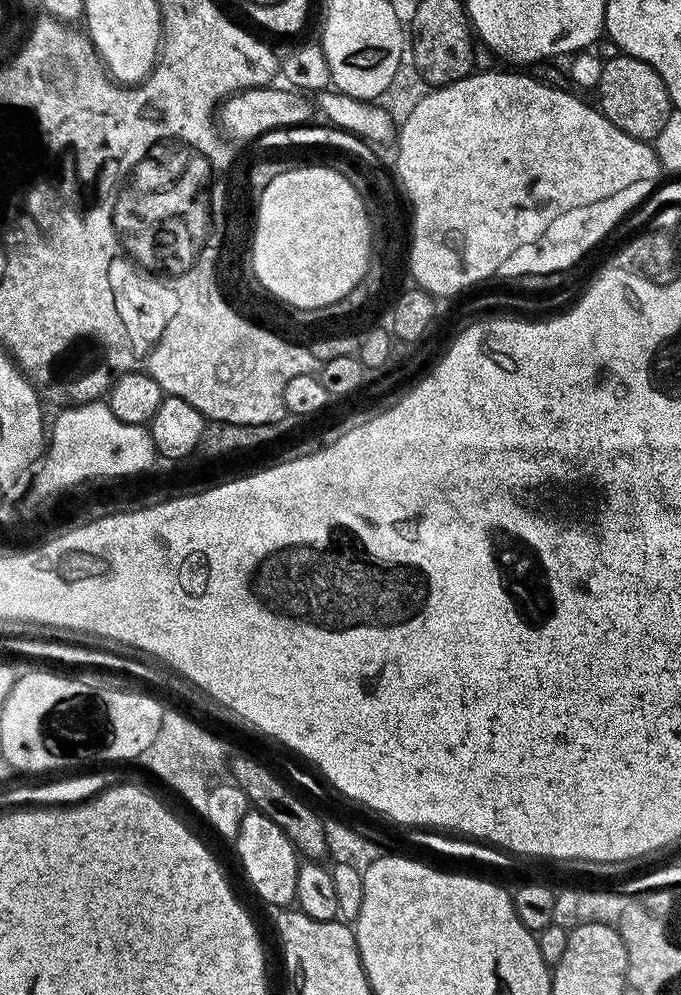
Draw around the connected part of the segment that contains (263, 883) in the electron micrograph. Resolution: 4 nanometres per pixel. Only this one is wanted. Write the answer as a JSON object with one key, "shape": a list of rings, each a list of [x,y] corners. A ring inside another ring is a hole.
{"shape":[[[249,810],[242,818],[240,832],[234,839],[234,845],[236,845],[236,856],[244,867],[244,876],[248,879],[249,886],[266,903],[273,904],[276,910],[280,910],[295,901],[301,861],[290,838],[286,838],[283,830],[269,816]]]}

